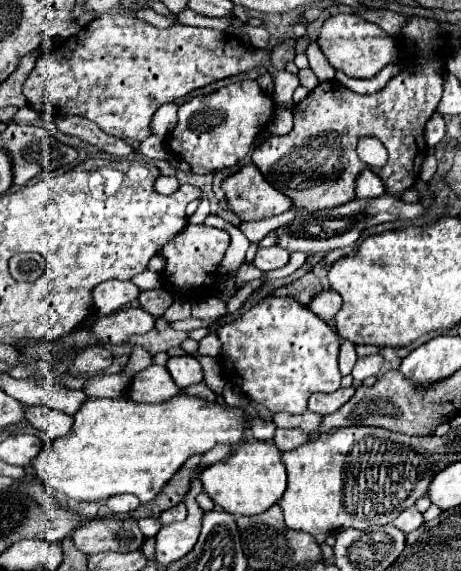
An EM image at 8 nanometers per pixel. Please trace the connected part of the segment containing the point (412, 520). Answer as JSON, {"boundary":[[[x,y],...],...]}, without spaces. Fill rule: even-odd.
{"boundary":[[[412,506],[412,508],[404,510],[404,512],[400,512],[392,524],[394,524],[398,530],[404,530],[404,532],[408,534],[408,532],[420,528],[422,522],[424,522],[424,520],[422,520],[422,514]]]}

